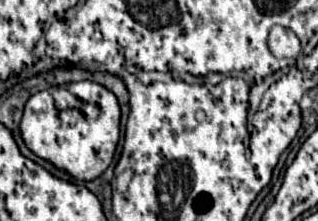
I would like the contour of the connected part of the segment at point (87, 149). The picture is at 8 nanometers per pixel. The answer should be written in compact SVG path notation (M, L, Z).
M79 81L67 85L73 95L79 95L85 101L95 101L101 107L101 113L97 119L91 119L83 115L79 109L57 109L53 101L53 89L35 93L23 111L21 119L21 135L25 145L39 157L51 161L55 167L67 171L79 181L91 181L99 177L109 163L113 161L115 147L119 141L119 103L117 97L103 85L95 81Z

